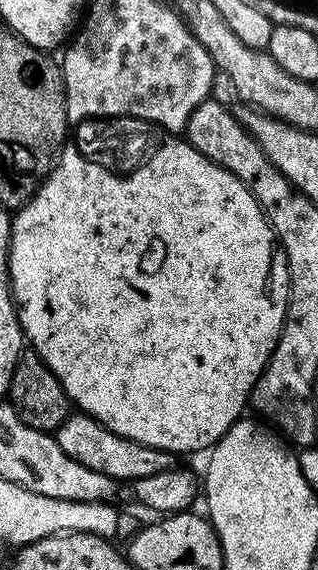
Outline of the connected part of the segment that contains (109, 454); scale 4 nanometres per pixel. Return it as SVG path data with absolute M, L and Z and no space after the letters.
M70 413L69 418L63 420L61 427L55 431L55 437L59 448L63 448L63 452L67 452L71 460L79 460L79 464L118 480L146 478L160 470L170 469L175 462L174 455L127 440L96 422L90 414Z

